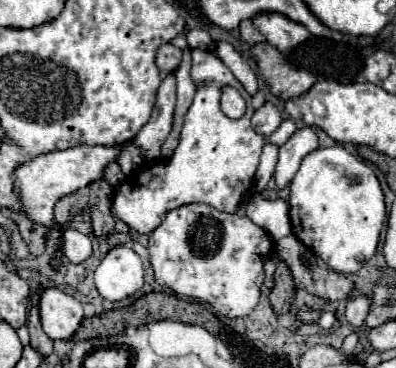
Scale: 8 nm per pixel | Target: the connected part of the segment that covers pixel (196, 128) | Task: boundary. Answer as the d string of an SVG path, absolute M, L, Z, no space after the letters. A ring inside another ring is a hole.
M192 50L192 80L196 84L196 96L184 116L180 142L172 156L164 162L138 166L136 172L116 188L112 212L138 234L150 234L162 224L166 212L190 202L210 204L222 212L236 212L242 204L244 192L254 186L262 146L266 142L282 146L282 142L286 142L296 130L294 120L284 120L270 138L256 134L250 128L250 118L254 112L250 102L252 96L234 78L230 68L224 66L224 62L210 50ZM224 84L236 86L246 100L246 114L238 120L224 116L220 110L220 88Z

